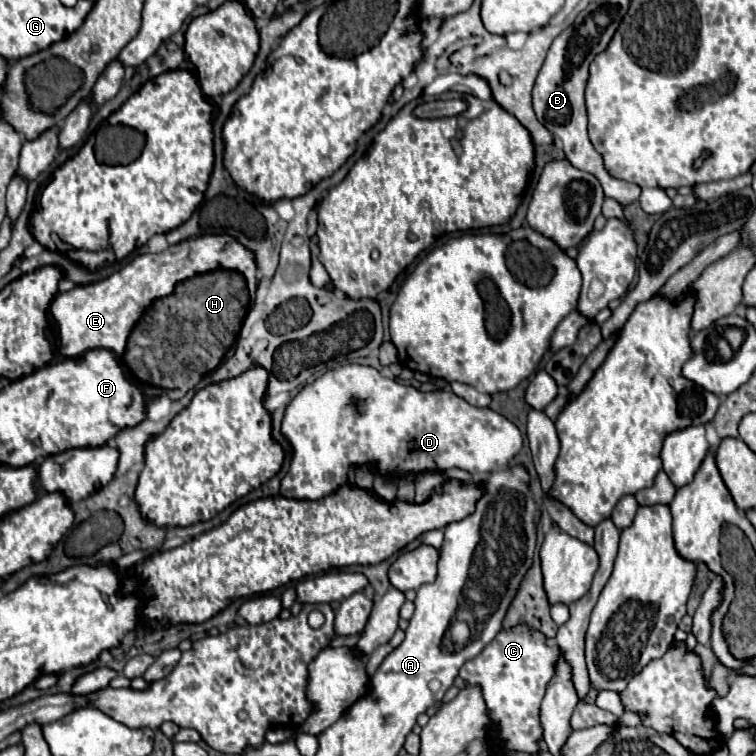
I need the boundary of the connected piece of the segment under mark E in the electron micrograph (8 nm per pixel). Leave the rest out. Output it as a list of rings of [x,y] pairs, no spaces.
[[[199,235],[179,241],[161,253],[137,255],[107,279],[91,285],[79,285],[57,295],[51,303],[51,317],[55,319],[55,325],[59,325],[59,353],[63,357],[77,357],[87,349],[103,347],[115,351],[117,357],[123,357],[127,337],[141,319],[143,311],[155,299],[171,295],[179,281],[185,281],[195,273],[199,275],[215,269],[241,271],[247,279],[250,298],[254,301],[257,291],[255,255],[231,235]]]

